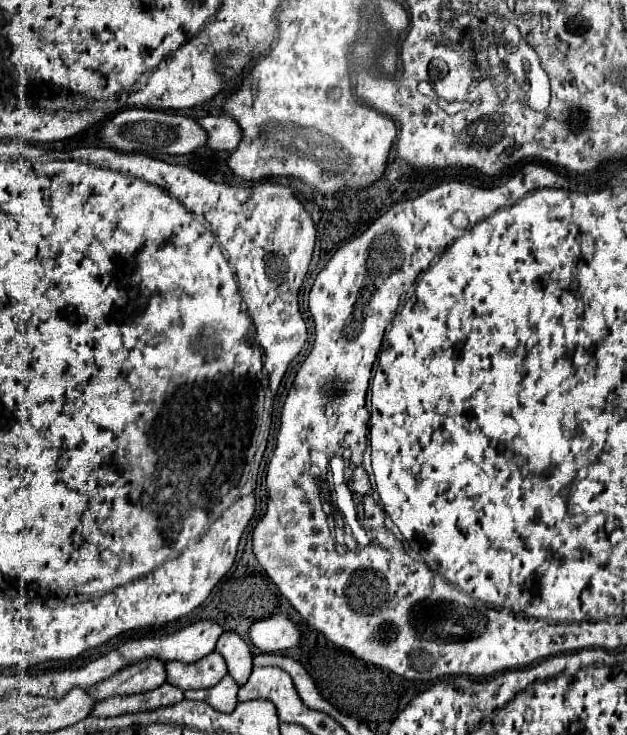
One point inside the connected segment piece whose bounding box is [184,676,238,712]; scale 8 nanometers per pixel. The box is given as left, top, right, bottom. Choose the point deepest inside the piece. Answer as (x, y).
(222, 696)

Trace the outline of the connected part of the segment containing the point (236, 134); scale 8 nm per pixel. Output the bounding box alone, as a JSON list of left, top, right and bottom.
[200,116,242,152]

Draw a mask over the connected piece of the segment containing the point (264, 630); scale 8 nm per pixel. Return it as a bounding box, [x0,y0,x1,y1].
[250,616,300,652]

